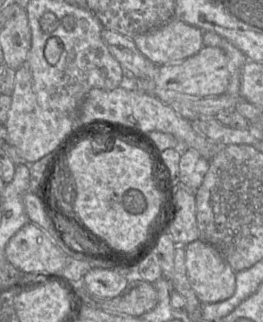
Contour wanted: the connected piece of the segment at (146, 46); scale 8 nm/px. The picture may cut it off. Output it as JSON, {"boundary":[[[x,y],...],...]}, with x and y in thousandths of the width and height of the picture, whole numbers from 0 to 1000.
{"boundary":[[[654,56],[627,75],[506,121],[525,155],[574,193],[665,202],[745,171],[772,146],[760,87]]]}

